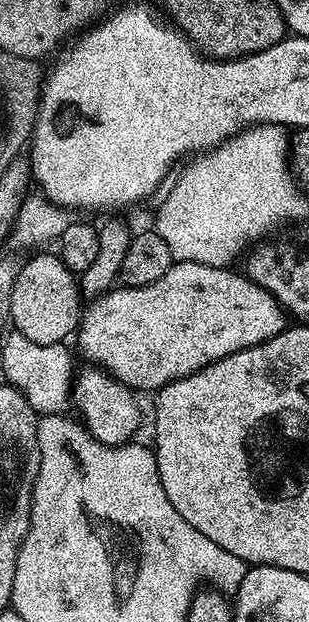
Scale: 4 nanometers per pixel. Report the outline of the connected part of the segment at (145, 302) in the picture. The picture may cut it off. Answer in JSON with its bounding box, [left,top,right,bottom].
[75,261,287,393]

